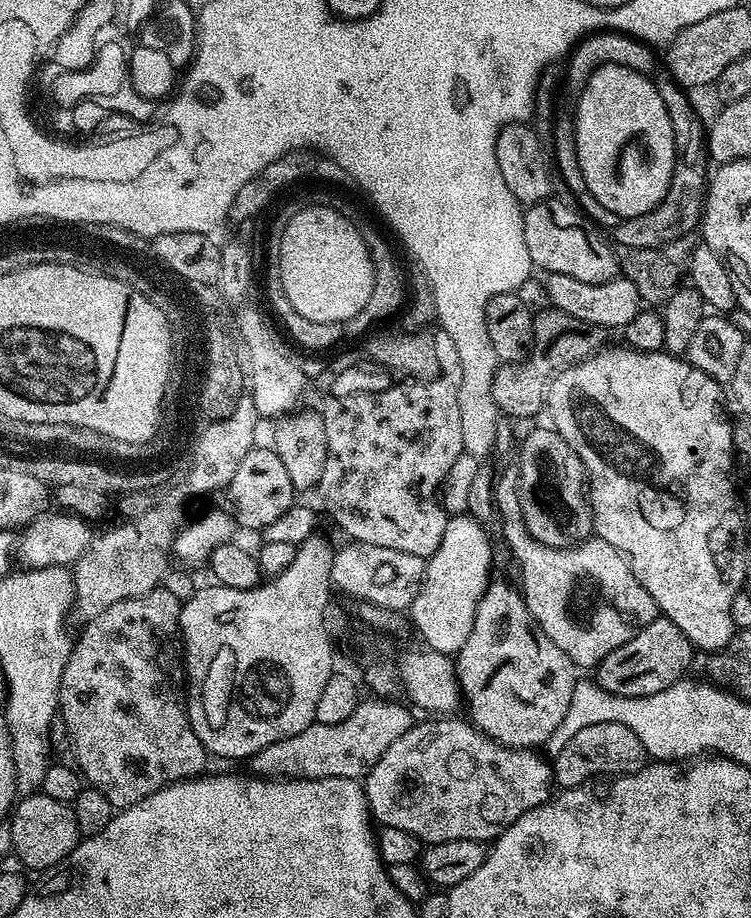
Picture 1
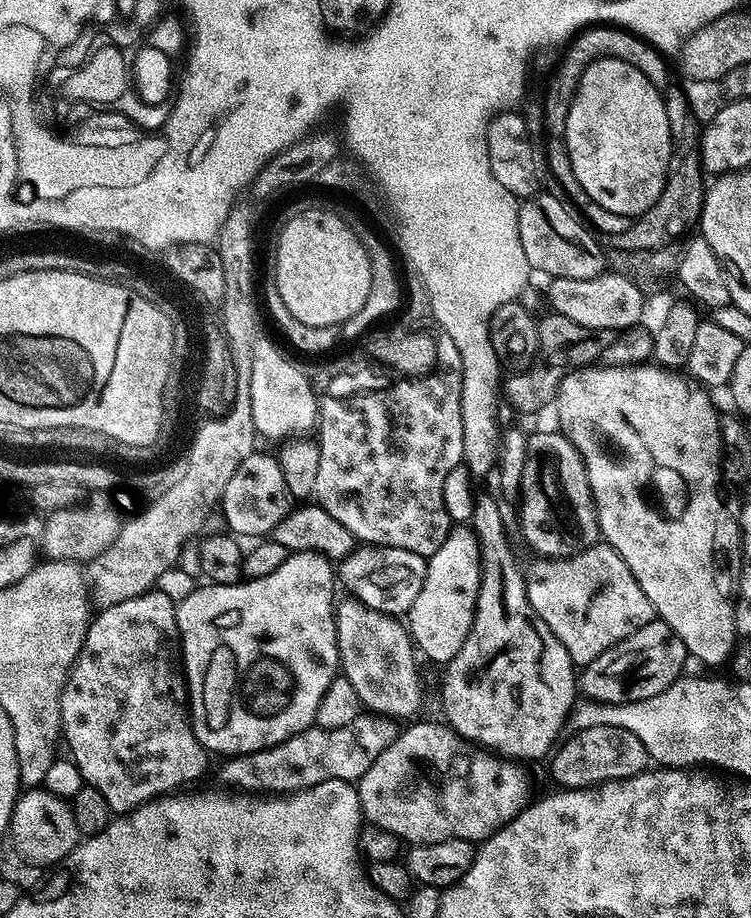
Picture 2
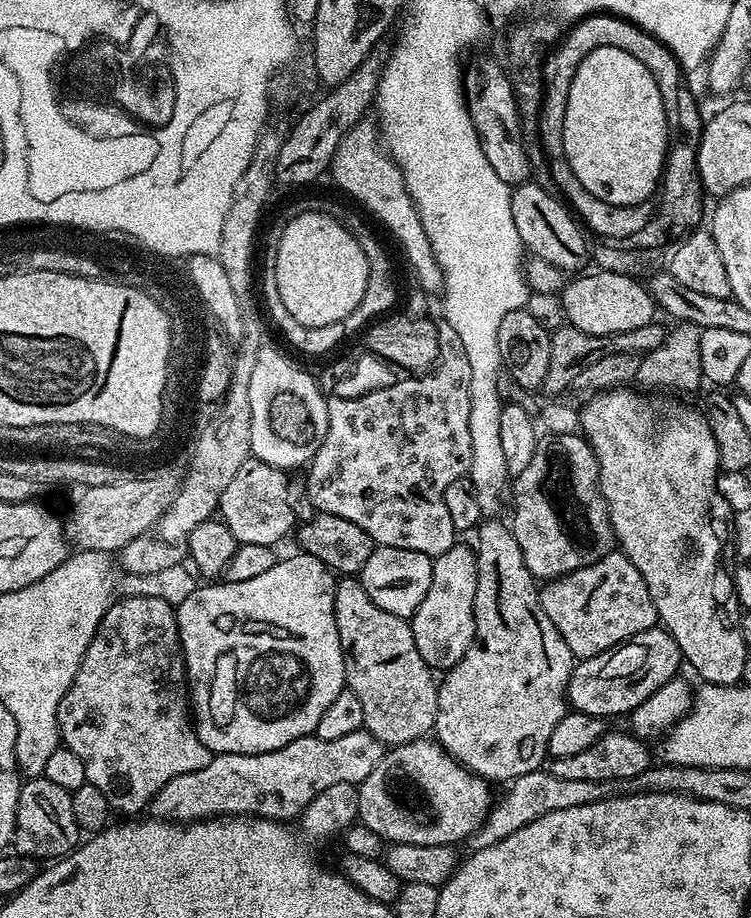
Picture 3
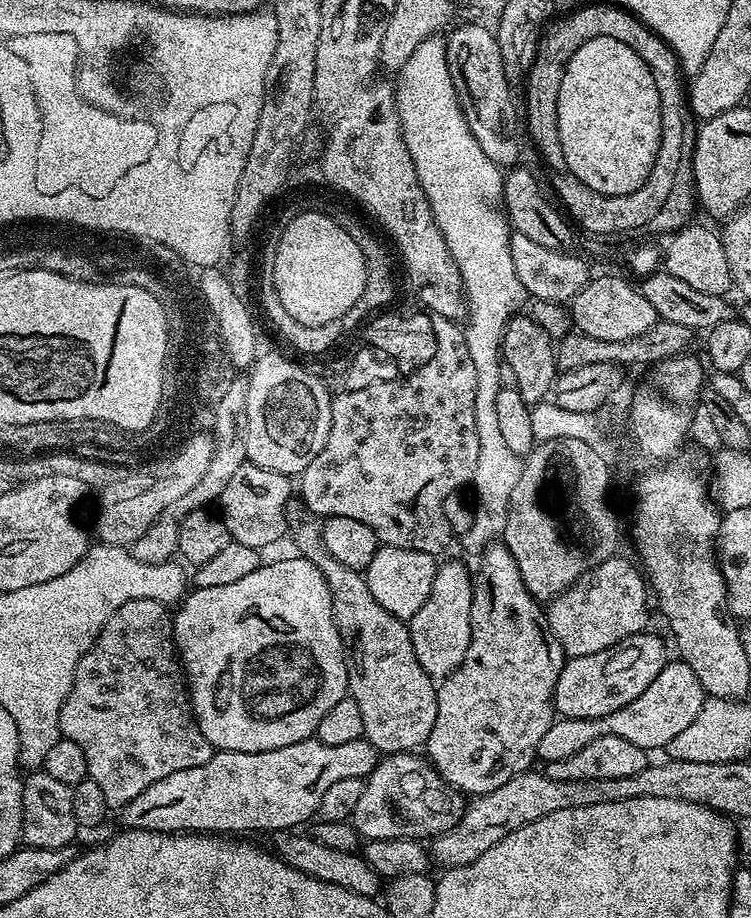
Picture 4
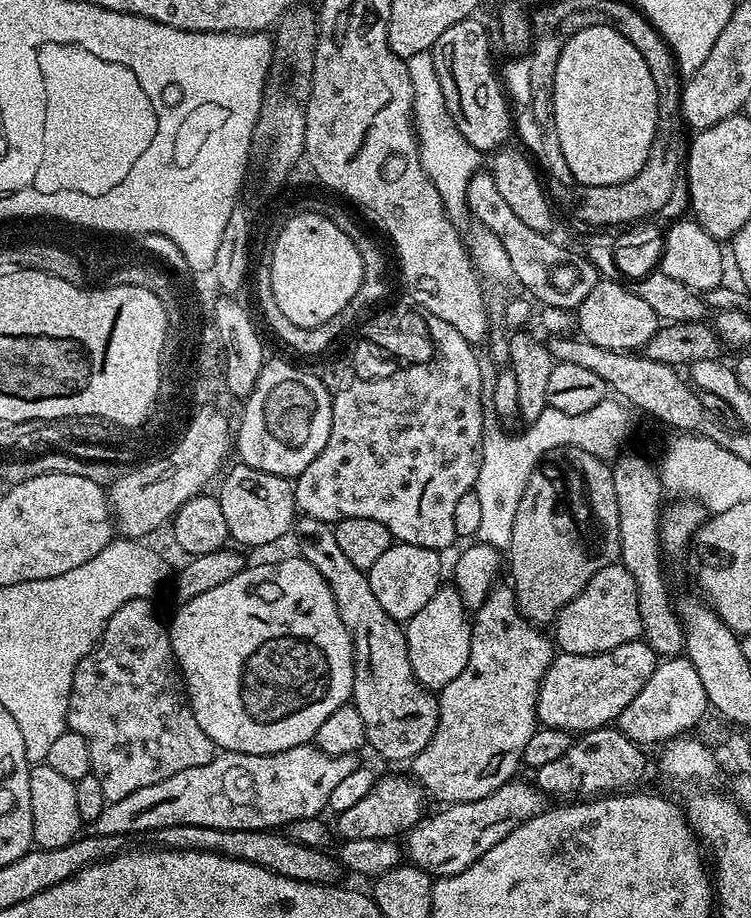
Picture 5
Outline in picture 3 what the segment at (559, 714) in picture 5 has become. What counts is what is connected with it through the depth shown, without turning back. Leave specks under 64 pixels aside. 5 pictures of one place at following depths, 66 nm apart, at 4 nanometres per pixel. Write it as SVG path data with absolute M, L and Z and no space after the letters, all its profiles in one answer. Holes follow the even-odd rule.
M657 626L637 636L631 636L610 652L580 660L570 674L567 703L582 714L611 718L627 717L650 698L667 680L682 668L678 642L663 627Z

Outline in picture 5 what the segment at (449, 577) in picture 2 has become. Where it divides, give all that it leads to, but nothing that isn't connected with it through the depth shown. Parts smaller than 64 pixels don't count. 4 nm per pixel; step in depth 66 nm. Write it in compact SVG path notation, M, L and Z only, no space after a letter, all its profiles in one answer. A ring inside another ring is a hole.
M455 586L440 587L434 598L430 598L414 618L407 620L403 630L414 678L418 678L423 688L442 689L446 682L454 682L454 678L466 670L466 658L470 658L472 620Z

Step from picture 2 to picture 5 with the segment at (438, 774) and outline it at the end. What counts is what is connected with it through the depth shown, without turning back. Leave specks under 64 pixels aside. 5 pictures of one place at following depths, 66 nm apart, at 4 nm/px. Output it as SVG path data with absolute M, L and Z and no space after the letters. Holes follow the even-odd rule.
M411 775L383 776L377 779L376 784L355 806L350 810L339 813L335 817L334 828L337 833L341 832L344 840L354 838L378 838L379 840L391 840L407 834L413 826L425 815L424 800L426 793Z

